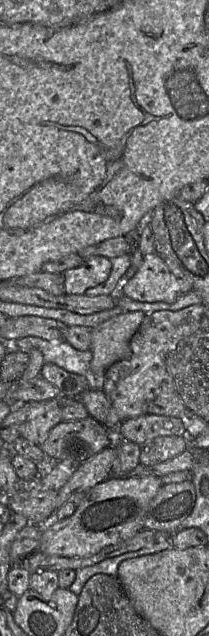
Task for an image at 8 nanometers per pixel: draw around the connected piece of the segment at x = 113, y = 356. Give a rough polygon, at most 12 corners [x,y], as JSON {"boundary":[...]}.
{"boundary":[[127,311],[91,329],[90,368],[105,374],[131,356],[145,313]]}

